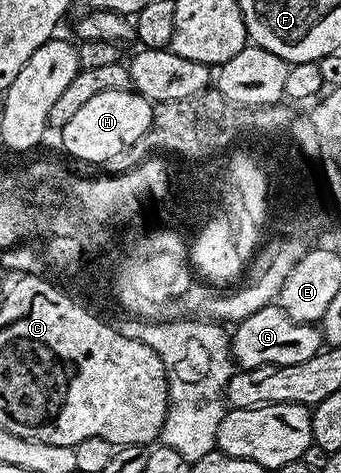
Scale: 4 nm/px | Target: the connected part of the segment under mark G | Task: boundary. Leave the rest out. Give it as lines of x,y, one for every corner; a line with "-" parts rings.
277,305
257,309
257,313
234,324
231,335
234,362
243,369
297,365
297,361
309,361
309,357
313,357
323,346
323,332
316,324
293,321

